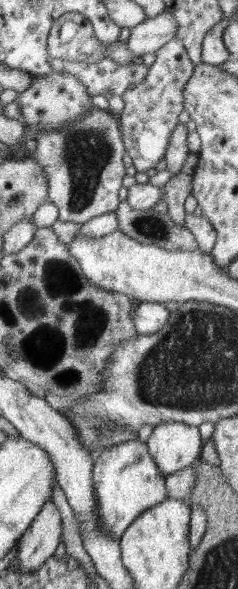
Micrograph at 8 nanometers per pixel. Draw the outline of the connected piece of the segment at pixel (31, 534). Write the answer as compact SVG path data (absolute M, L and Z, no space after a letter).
M48 501L19 540L18 569L25 573L41 567L57 551L62 541L61 531L59 509Z

